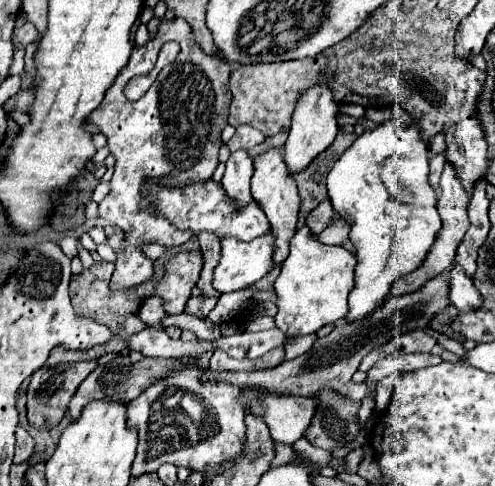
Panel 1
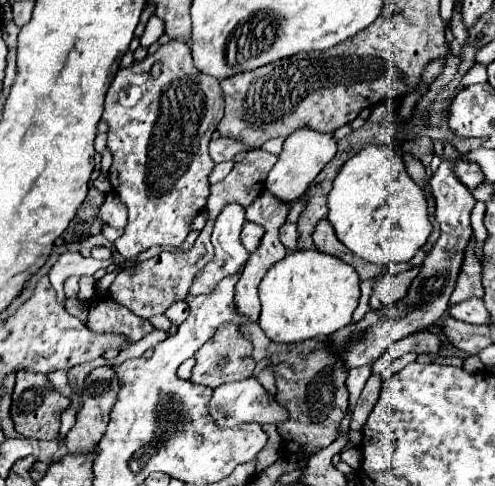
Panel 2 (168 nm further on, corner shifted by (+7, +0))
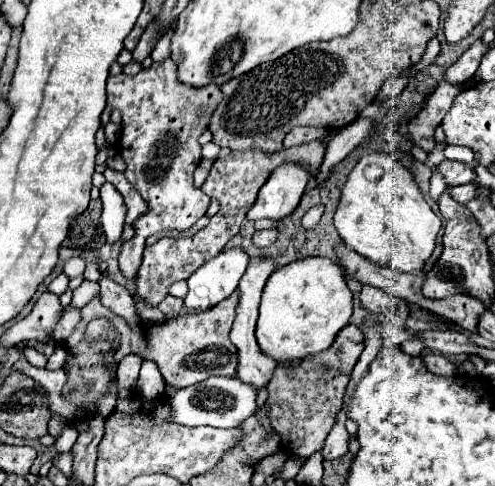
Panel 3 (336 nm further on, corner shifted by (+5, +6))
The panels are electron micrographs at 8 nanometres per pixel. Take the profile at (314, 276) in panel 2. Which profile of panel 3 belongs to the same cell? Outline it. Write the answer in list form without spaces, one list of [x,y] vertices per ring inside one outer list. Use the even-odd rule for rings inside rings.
[[[305,257],[275,269],[267,279],[267,285],[261,297],[255,337],[259,339],[261,349],[275,361],[297,363],[307,355],[313,355],[331,347],[335,335],[349,323],[351,315],[353,315],[353,293],[347,287],[343,267],[327,257]]]

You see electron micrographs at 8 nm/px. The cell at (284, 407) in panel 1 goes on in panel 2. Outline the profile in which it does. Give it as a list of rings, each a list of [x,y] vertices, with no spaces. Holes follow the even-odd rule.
[[[249,377],[245,381],[237,381],[237,383],[225,383],[217,389],[213,389],[213,395],[209,401],[209,415],[213,417],[213,421],[219,427],[237,427],[241,423],[279,425],[287,419],[287,411],[275,399],[271,399],[271,395],[259,385],[259,381],[255,377]]]

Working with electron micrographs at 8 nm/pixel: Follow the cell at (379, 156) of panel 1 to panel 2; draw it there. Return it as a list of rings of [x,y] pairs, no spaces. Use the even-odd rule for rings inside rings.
[[[369,145],[353,155],[333,181],[327,205],[337,239],[357,257],[383,267],[411,261],[433,231],[423,191],[409,177],[403,159],[387,145]]]

